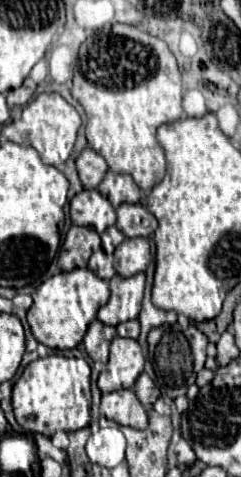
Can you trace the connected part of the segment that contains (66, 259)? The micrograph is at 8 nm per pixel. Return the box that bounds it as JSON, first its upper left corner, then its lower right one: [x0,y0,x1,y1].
[59,227,101,271]

